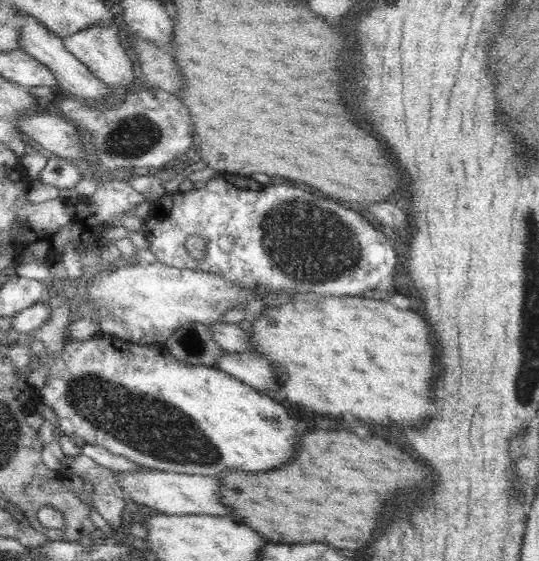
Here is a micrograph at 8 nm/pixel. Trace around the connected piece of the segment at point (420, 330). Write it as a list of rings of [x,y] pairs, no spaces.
[[[297,293],[295,296],[289,296],[287,300],[279,300],[279,306],[273,304],[267,305],[263,310],[257,310],[252,315],[252,328],[248,333],[252,340],[254,350],[268,360],[274,371],[276,372],[280,389],[285,398],[291,404],[301,404],[309,410],[321,412],[321,414],[333,414],[339,416],[343,412],[351,412],[357,418],[363,420],[371,420],[375,424],[389,424],[389,422],[411,422],[411,424],[423,424],[425,422],[425,412],[427,412],[427,402],[429,402],[429,392],[431,392],[431,384],[433,384],[433,356],[435,356],[434,337],[430,331],[430,326],[420,314],[420,312],[406,311],[397,308],[384,296],[375,300],[369,296],[361,297],[357,295],[318,295],[315,293]]]

